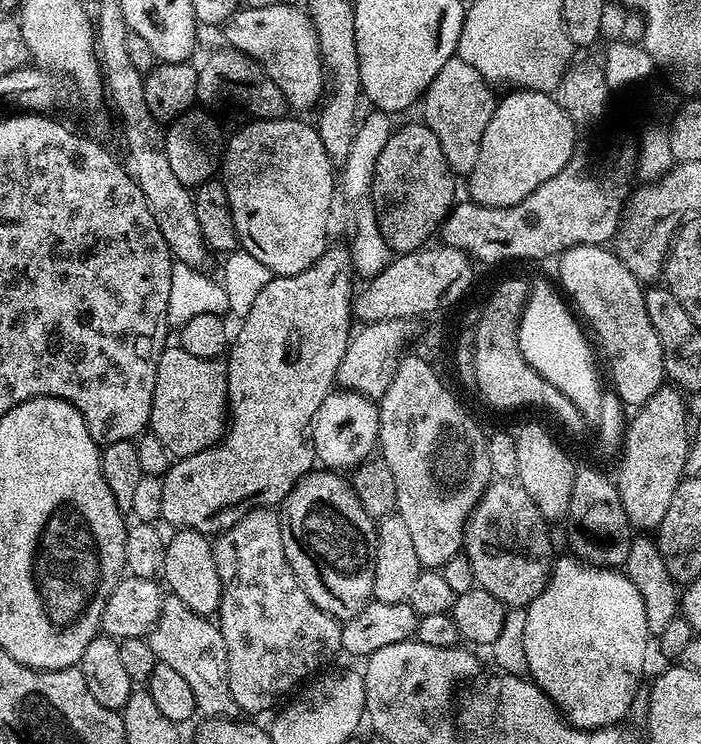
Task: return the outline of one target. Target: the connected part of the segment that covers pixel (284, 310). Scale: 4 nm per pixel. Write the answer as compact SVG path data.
M329 247L323 255L318 258L302 274L293 276L273 275L271 280L266 282L259 291L254 304L240 321L240 329L234 332L234 339L226 352L226 367L228 370L228 407L230 409L230 423L226 431L211 448L202 450L198 454L181 456L169 467L162 477L162 510L160 520L163 523L173 524L173 529L179 530L189 528L195 532L205 534L219 534L225 532L230 526L234 526L240 521L240 517L245 512L250 512L254 508L271 509L284 503L284 497L290 494L290 490L297 484L303 476L308 475L314 468L314 453L312 451L312 441L310 432L312 419L322 406L322 402L328 397L328 393L333 391L336 384L336 371L342 362L342 354L346 354L346 346L350 339L350 333L354 328L354 287L352 288L352 276L354 269L352 266L352 254L347 247Z

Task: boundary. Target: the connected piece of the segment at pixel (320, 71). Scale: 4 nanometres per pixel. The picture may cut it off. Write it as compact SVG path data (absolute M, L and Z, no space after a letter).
M295 3L286 6L241 7L235 12L222 32L227 47L236 48L254 58L274 78L274 84L286 98L289 109L312 108L321 103L326 91L326 73L318 50L318 34L310 22L307 11Z

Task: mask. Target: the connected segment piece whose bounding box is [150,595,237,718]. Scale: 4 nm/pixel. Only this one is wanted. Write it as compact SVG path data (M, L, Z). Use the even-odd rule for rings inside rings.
M169 595L160 608L150 641L157 661L178 670L178 674L190 682L190 690L194 690L199 711L205 712L205 717L228 718L237 711L230 694L226 642L222 642L220 629L211 619L194 614L190 606L183 604L178 597Z

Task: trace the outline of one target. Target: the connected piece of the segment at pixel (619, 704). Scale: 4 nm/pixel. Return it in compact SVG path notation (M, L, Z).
M579 558L557 559L544 592L526 606L526 662L528 676L539 686L574 728L610 728L632 711L632 699L641 687L644 651L650 635L646 606L638 588L623 571L586 564Z

